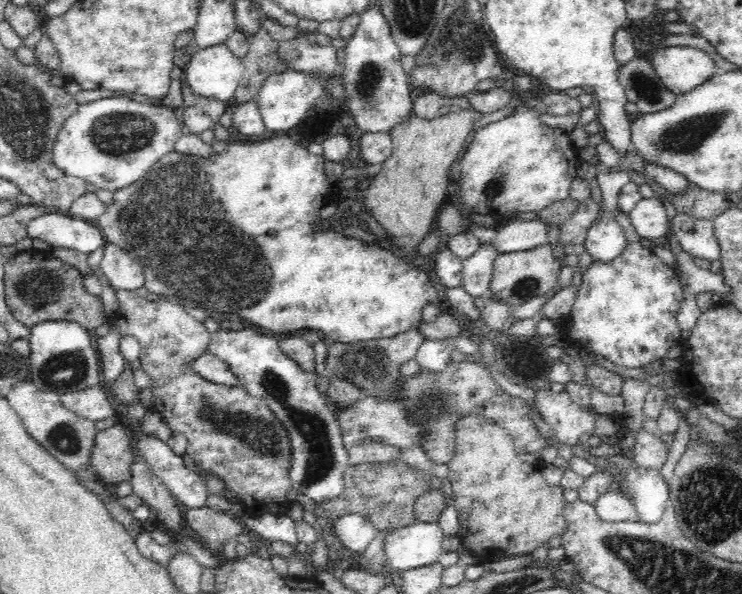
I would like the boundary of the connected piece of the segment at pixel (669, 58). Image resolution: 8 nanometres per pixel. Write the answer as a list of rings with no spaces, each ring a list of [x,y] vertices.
[[[690,46],[659,48],[650,62],[664,86],[677,97],[697,89],[718,71],[705,51]]]

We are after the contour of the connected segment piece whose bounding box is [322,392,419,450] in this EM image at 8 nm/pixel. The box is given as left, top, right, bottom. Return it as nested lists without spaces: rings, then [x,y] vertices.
[[[322,392],[322,395],[326,395],[328,407],[330,407],[330,411],[332,411],[334,417],[338,419],[340,428],[342,429],[343,442],[347,450],[350,450],[352,446],[356,446],[361,440],[367,437],[376,439],[376,442],[385,445],[400,448],[418,448],[417,438],[419,437],[419,430],[415,428],[414,424],[411,424],[411,420],[407,420],[408,414],[398,404],[395,404],[394,401],[378,401],[374,397],[363,396],[356,400],[354,404],[346,406],[346,408],[339,408],[339,406],[333,404],[331,398],[325,392]]]

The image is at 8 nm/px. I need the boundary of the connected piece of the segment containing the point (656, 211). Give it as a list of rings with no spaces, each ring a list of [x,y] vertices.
[[[657,197],[640,199],[628,214],[642,238],[658,239],[669,232],[670,219],[666,204]]]

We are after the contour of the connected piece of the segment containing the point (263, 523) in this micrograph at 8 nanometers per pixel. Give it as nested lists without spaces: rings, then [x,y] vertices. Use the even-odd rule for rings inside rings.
[[[247,513],[242,516],[248,531],[257,532],[262,538],[271,542],[280,541],[290,545],[296,545],[296,524],[283,515],[262,513],[260,516],[250,516]]]

